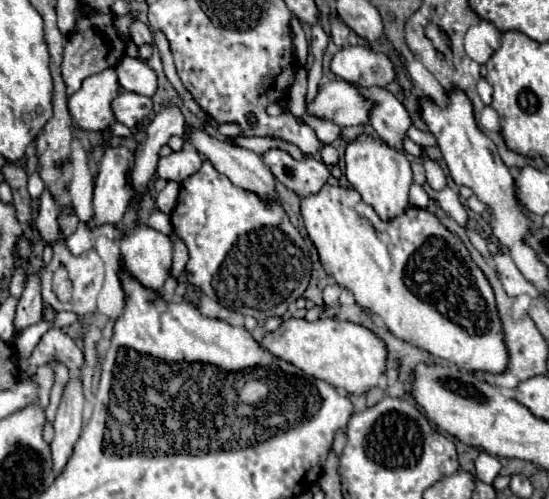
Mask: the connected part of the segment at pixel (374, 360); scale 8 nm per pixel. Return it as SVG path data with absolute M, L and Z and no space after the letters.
M290 318L278 330L268 332L258 344L276 358L294 364L304 374L344 388L350 394L364 394L374 388L386 364L386 348L376 334L360 324L340 322L336 318L320 318L316 322Z

